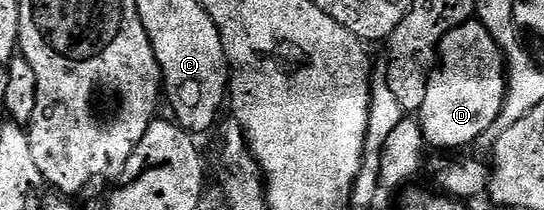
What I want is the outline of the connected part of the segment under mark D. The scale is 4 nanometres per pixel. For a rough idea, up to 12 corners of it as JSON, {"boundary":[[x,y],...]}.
{"boundary":[[477,18],[440,41],[416,113],[434,147],[477,144],[506,100]]}

